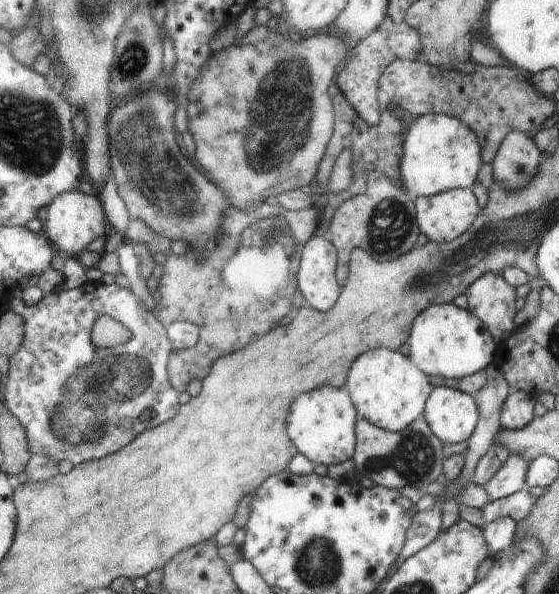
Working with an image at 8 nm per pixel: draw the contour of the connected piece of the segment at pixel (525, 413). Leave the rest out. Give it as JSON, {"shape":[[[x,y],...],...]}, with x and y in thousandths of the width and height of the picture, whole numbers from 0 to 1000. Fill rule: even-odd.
{"shape":[[[914,657],[894,697],[894,715],[902,722],[925,724],[945,717],[953,707],[953,685],[961,668],[943,658]]]}

